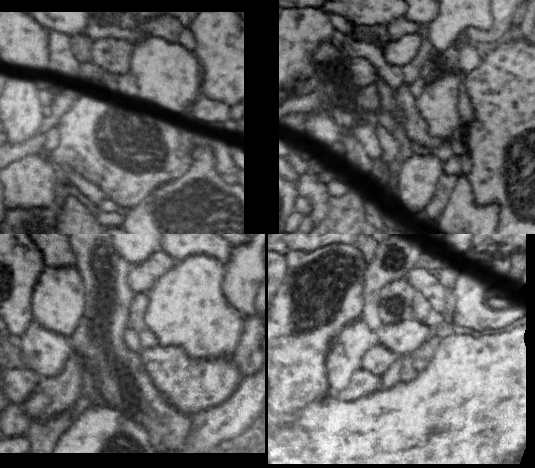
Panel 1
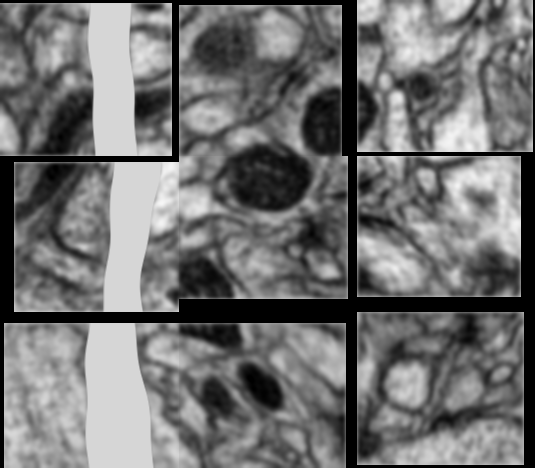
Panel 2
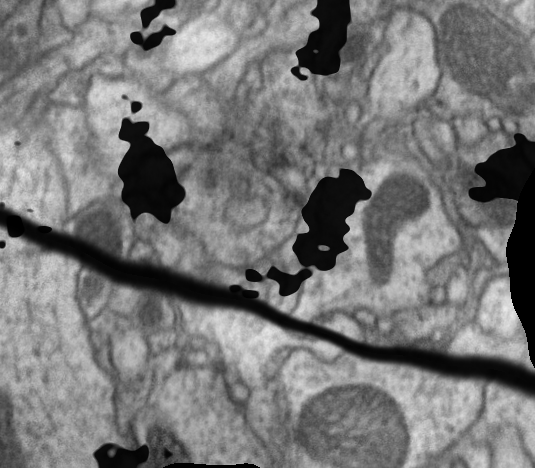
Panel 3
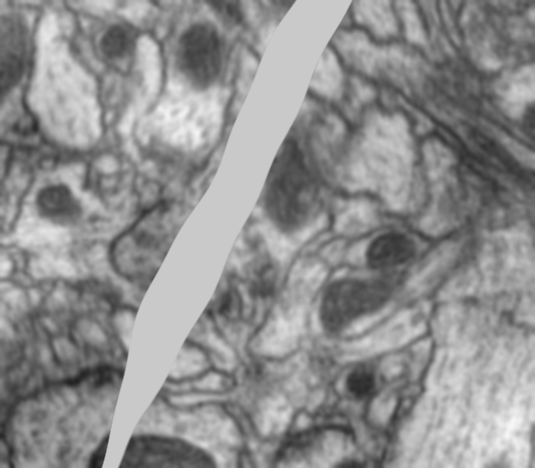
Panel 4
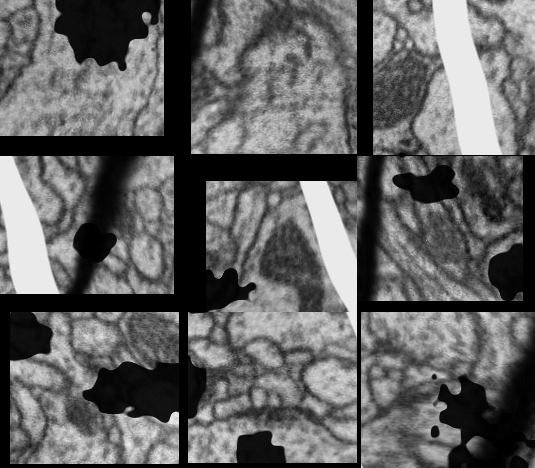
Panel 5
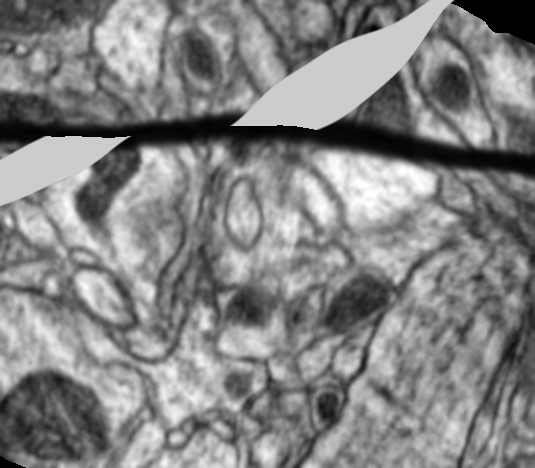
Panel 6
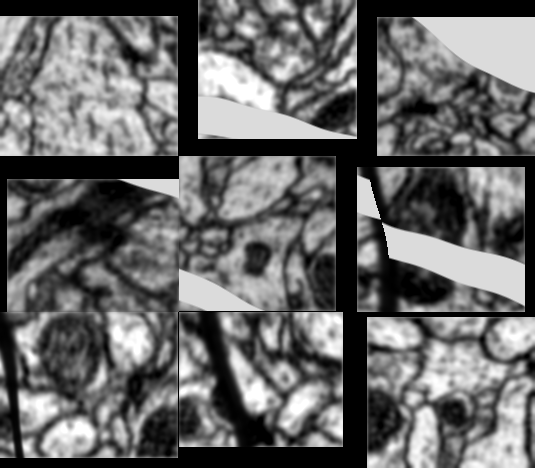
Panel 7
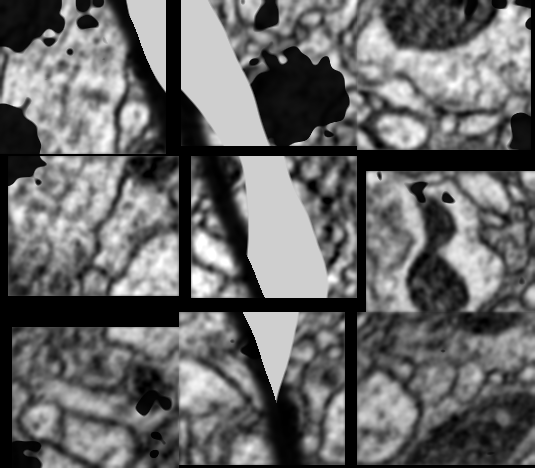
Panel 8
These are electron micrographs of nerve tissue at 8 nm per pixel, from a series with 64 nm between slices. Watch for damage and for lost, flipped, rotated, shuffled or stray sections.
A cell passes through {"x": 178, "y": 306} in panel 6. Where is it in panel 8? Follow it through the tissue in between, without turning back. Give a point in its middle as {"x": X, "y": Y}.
{"x": 356, "y": 106}

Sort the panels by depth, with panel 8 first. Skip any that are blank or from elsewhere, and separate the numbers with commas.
8, 6, 3, 5, 4, 7, 2, 1

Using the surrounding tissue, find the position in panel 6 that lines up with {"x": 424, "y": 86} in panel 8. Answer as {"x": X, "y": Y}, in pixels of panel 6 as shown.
{"x": 71, "y": 336}

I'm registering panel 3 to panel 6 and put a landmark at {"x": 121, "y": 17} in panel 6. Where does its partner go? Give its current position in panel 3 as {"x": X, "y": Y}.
{"x": 423, "y": 49}

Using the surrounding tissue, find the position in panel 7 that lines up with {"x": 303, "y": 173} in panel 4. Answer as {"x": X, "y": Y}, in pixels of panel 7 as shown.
{"x": 418, "y": 202}

